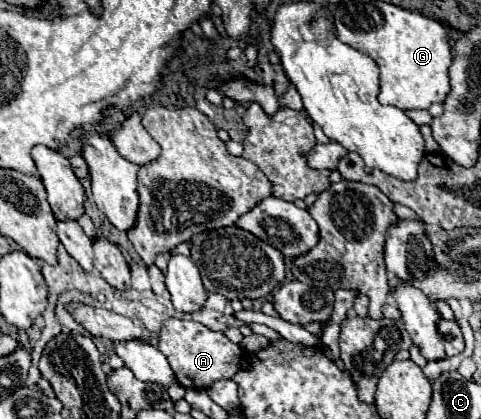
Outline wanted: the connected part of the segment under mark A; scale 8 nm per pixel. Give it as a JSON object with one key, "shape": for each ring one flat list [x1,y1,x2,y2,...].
{"shape":[[167,318,157,334,157,348,167,356,177,382,185,388,209,388,217,380,229,380,243,358,241,346,233,344,223,332,213,332,193,320]]}

